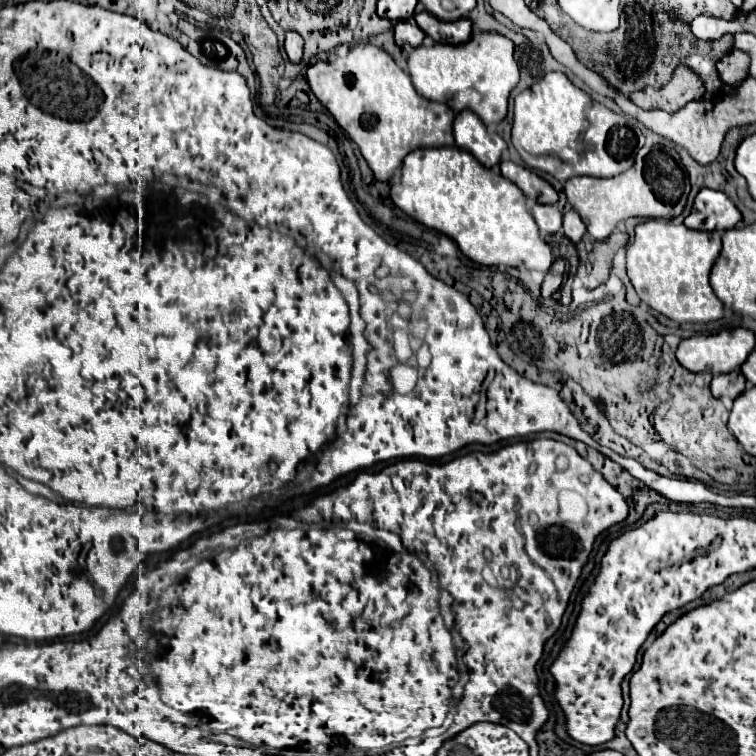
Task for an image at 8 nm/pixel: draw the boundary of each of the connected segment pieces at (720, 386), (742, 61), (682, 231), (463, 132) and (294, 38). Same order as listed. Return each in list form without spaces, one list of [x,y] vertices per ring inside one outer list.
[[[734,370],[734,372],[728,372],[728,374],[716,374],[712,378],[712,394],[714,398],[738,398],[744,390],[746,390],[746,378],[740,370]]]
[[[734,48],[730,54],[726,54],[717,62],[716,69],[724,84],[738,86],[748,76],[748,66],[750,66],[750,56]]]
[[[646,220],[636,226],[634,242],[626,248],[628,278],[640,300],[652,310],[678,324],[708,324],[724,316],[724,304],[710,286],[710,270],[720,250],[720,232],[690,230],[684,224],[670,224],[666,220]]]
[[[464,110],[456,116],[454,138],[458,148],[470,152],[486,168],[498,166],[502,152],[506,150],[504,138],[496,132],[490,132],[472,110]]]
[[[286,32],[286,54],[290,58],[290,62],[298,64],[302,60],[302,46],[304,46],[304,40],[298,32]]]

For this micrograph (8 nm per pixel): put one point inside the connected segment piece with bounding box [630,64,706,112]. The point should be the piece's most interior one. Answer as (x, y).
(685, 85)

